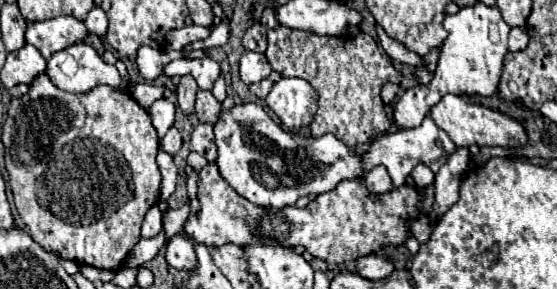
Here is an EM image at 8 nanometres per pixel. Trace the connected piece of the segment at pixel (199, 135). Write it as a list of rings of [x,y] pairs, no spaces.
[[[198,124],[192,132],[192,140],[190,140],[190,150],[204,154],[208,158],[208,162],[212,164],[216,160],[216,144],[214,144],[213,126],[208,124]]]

